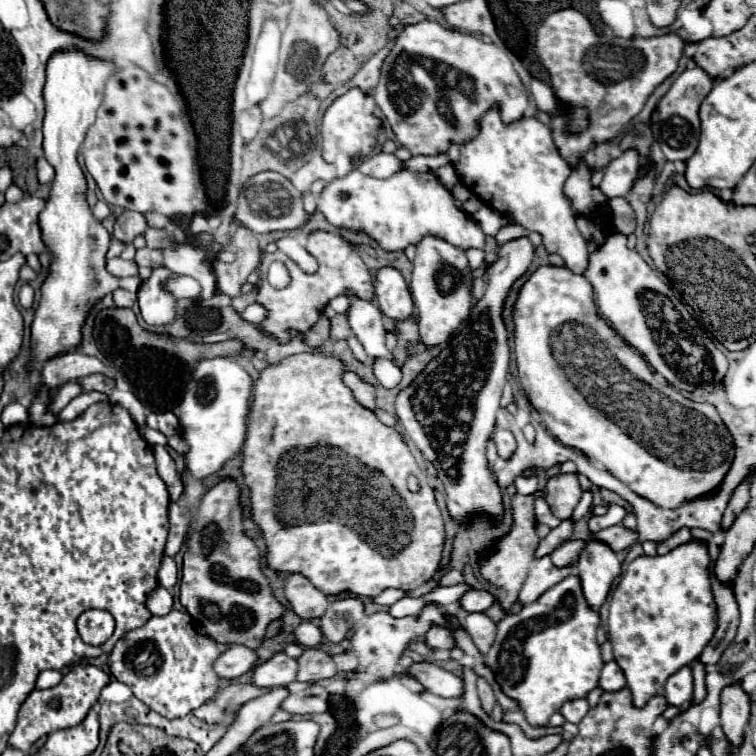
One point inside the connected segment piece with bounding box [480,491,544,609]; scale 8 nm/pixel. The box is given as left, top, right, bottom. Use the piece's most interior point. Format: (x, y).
(507, 568)

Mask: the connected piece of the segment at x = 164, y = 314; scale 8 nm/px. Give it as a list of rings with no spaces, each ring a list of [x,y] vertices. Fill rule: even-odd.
[[[168,267],[152,269],[152,275],[142,281],[138,289],[138,305],[142,319],[148,325],[170,325],[176,321],[178,299],[164,287],[166,281],[176,279],[178,275]]]

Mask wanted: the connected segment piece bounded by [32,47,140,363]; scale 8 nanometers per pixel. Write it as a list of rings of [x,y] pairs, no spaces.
[[[68,47],[68,49],[60,49],[54,51],[46,63],[46,83],[42,89],[44,95],[44,103],[46,103],[46,115],[44,115],[44,155],[50,161],[50,165],[54,165],[56,169],[56,179],[52,185],[52,193],[50,199],[46,201],[46,209],[40,213],[40,229],[44,235],[44,241],[48,245],[48,249],[54,255],[52,261],[52,273],[48,275],[48,279],[42,285],[42,299],[40,305],[34,313],[34,323],[32,323],[32,353],[36,361],[46,361],[50,357],[54,357],[56,353],[62,351],[70,351],[76,349],[76,345],[80,343],[80,327],[86,319],[88,309],[94,305],[96,299],[102,299],[106,293],[112,293],[118,287],[136,291],[140,279],[116,279],[112,277],[104,263],[106,263],[106,251],[110,245],[110,235],[108,231],[100,225],[100,221],[94,219],[92,211],[88,209],[86,201],[84,201],[84,191],[86,191],[86,181],[84,175],[80,171],[80,165],[76,161],[76,153],[80,149],[80,143],[84,141],[84,131],[94,123],[96,119],[96,109],[102,103],[102,93],[104,93],[104,85],[108,81],[108,77],[114,71],[114,63],[106,61],[106,59],[98,59],[94,55],[84,53],[82,49],[76,47]]]

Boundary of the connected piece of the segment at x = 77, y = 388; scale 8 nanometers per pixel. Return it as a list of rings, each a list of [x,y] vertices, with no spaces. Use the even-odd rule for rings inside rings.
[[[66,383],[58,393],[56,393],[56,399],[52,403],[52,411],[54,413],[60,413],[76,395],[82,393],[82,385],[80,383]]]

